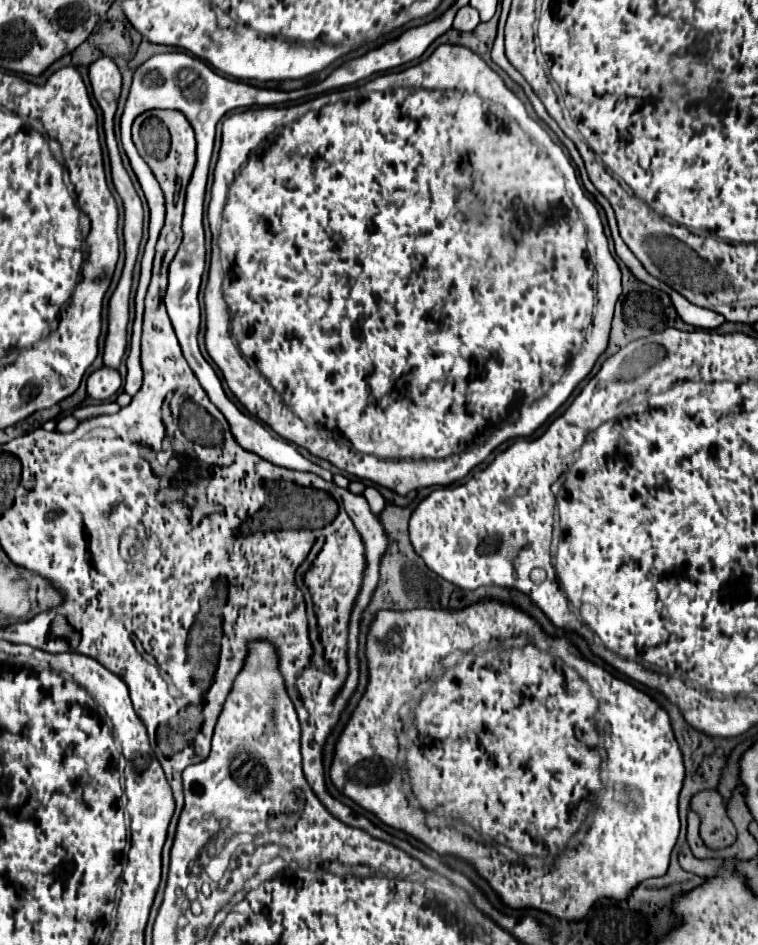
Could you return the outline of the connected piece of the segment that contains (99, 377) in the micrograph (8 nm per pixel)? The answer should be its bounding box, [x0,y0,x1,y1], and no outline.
[86,368,122,400]

